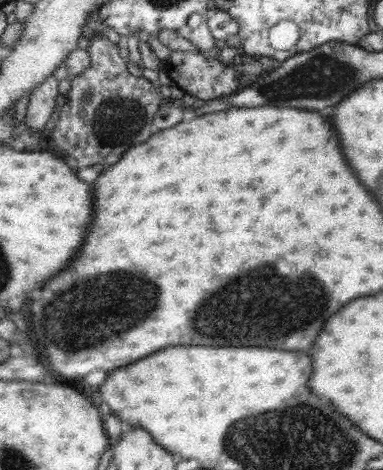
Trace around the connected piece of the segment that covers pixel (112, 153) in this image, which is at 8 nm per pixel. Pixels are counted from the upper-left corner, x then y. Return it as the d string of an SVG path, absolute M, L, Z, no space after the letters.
M96 33L96 35L89 42L91 44L87 49L91 54L91 66L83 74L75 75L71 81L71 90L64 96L66 102L59 108L55 127L51 131L58 149L76 160L77 170L95 164L117 164L127 150L147 142L153 134L155 116L166 102L153 82L137 77L129 71L128 61L119 56L119 48L115 48L115 44L109 42L104 34Z

